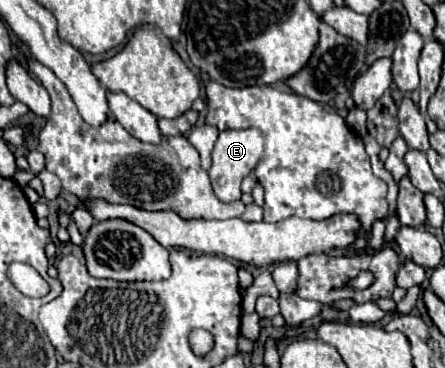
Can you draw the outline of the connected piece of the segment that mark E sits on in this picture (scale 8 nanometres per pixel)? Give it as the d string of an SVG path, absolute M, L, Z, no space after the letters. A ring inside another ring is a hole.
M248 128L248 130L226 130L220 132L214 152L212 152L212 166L208 170L208 176L212 180L212 188L214 194L218 196L218 200L222 202L234 202L240 200L242 192L240 192L240 182L256 168L260 156L264 150L264 136L260 130Z

